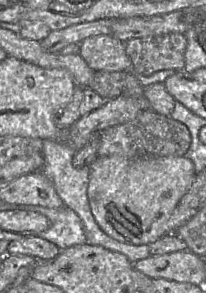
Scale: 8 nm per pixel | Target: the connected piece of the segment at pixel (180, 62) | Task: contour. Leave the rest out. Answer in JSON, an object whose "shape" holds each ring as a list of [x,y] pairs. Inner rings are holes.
{"shape":[[[167,33],[134,38],[125,42],[132,69],[143,76],[162,70],[183,70],[187,39],[184,34]]]}

